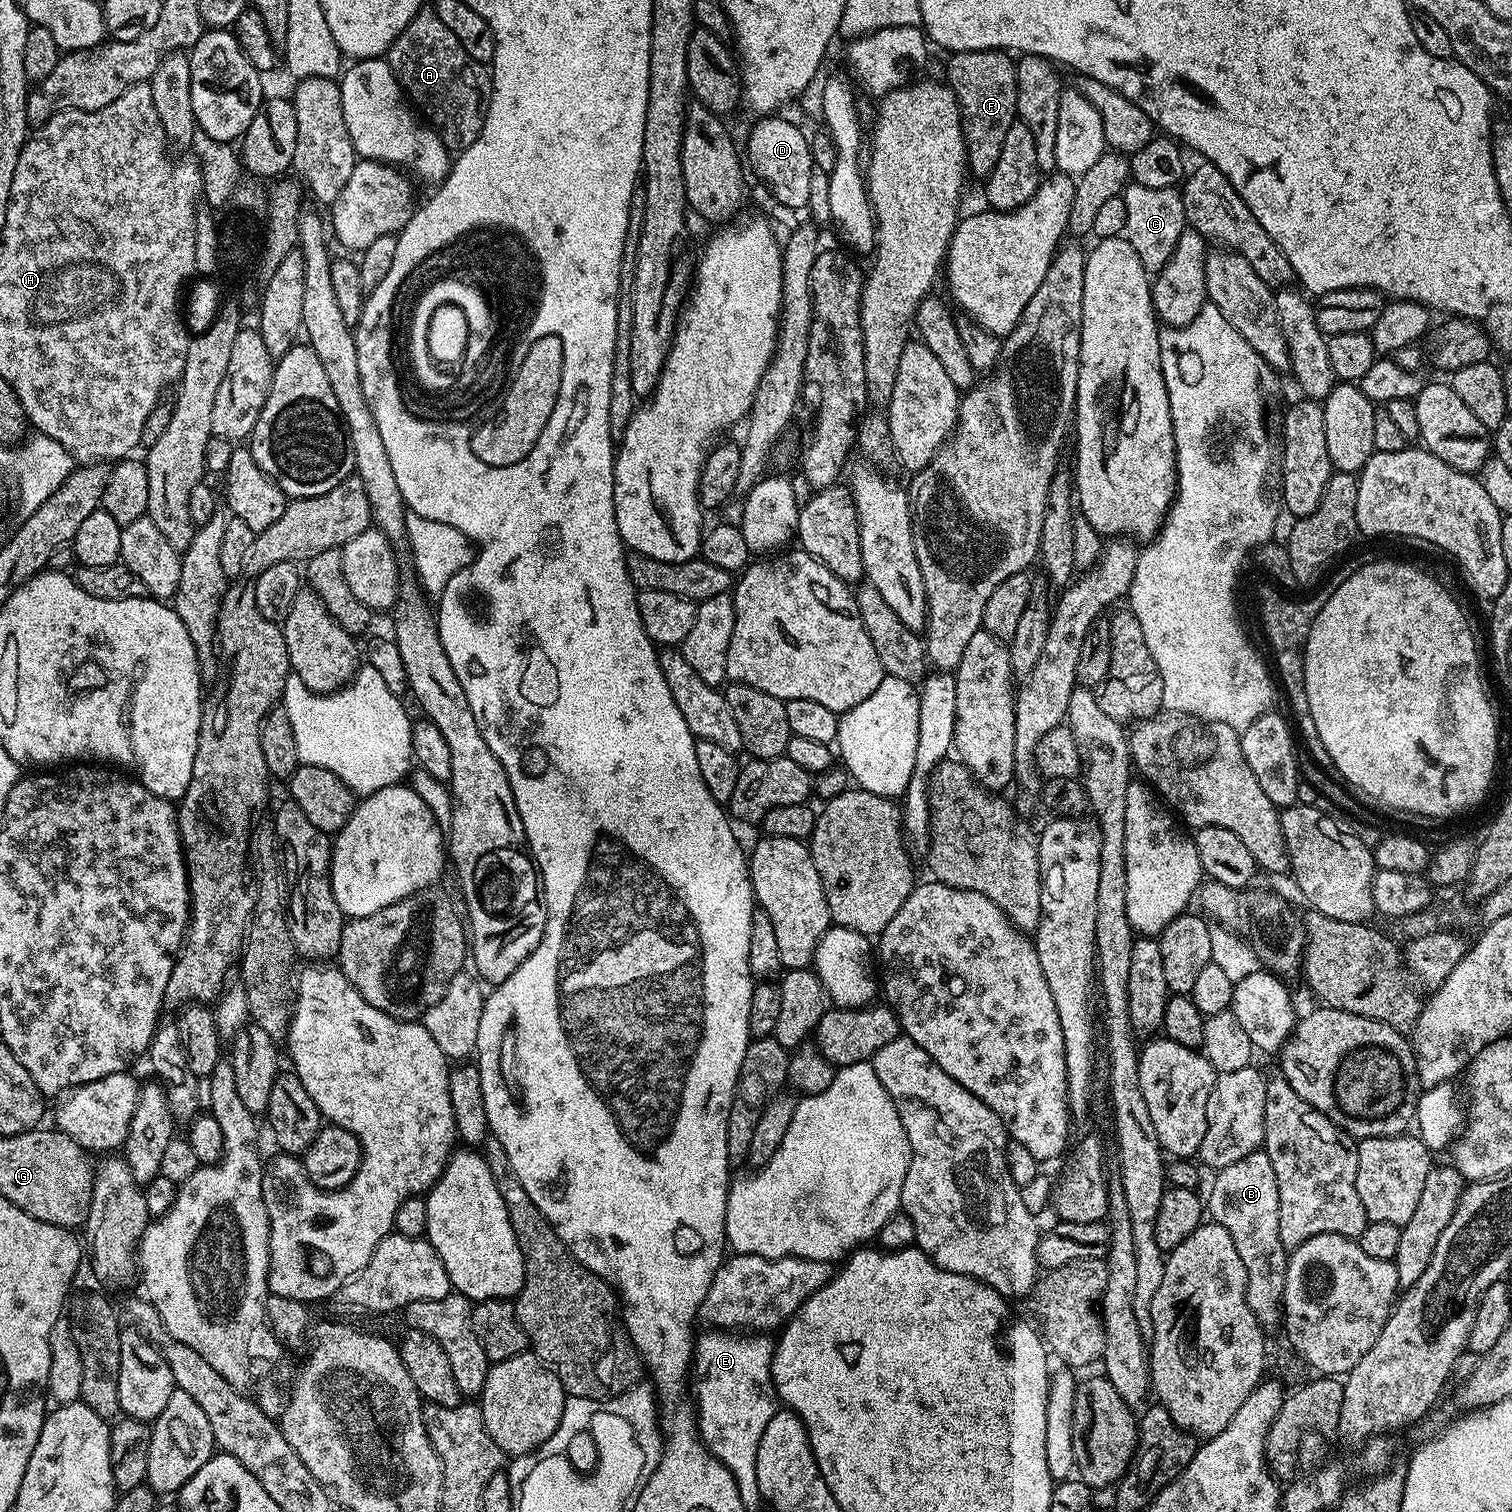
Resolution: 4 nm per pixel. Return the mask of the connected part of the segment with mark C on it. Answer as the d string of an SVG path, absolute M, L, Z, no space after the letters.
M1135 182L1129 183L1122 195L1126 202L1126 226L1124 227L1126 239L1134 246L1142 266L1148 269L1149 273L1156 274L1164 267L1171 255L1174 254L1179 236L1186 227L1183 195L1176 188L1151 188Z

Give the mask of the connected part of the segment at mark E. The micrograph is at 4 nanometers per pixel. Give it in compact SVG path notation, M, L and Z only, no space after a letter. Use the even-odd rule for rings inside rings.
M716 1330L697 1339L694 1344L694 1415L699 1439L712 1455L727 1466L745 1509L752 1510L762 1504L758 1490L758 1442L770 1418L778 1410L776 1387L772 1385L773 1337L768 1334L735 1334L728 1330Z

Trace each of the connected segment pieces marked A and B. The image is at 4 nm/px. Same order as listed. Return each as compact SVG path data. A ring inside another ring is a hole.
M428 6L421 8L389 46L386 59L405 96L440 135L449 153L459 154L469 148L478 138L488 113L492 77L485 65L462 50L462 42L454 38L435 10Z
M1263 1150L1246 1154L1238 1162L1219 1169L1216 1181L1206 1196L1206 1212L1211 1223L1226 1226L1242 1266L1246 1266L1246 1302L1254 1318L1265 1330L1279 1329L1282 1324L1282 1305L1289 1253L1280 1237L1278 1214L1278 1178L1274 1178L1274 1166Z

